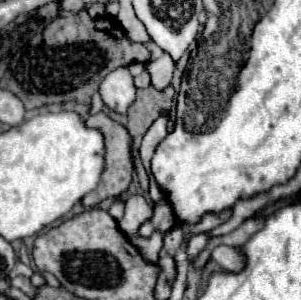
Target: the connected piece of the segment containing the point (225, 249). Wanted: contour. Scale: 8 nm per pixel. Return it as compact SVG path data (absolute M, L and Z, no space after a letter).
M216 246L212 250L212 260L230 272L238 272L242 270L242 266L246 266L246 258L242 258L242 250L234 246Z

